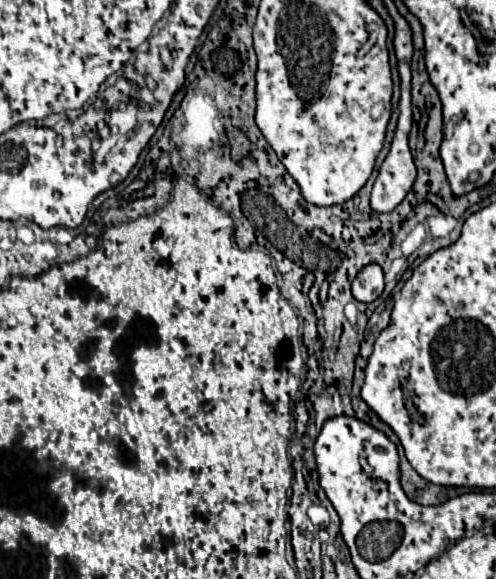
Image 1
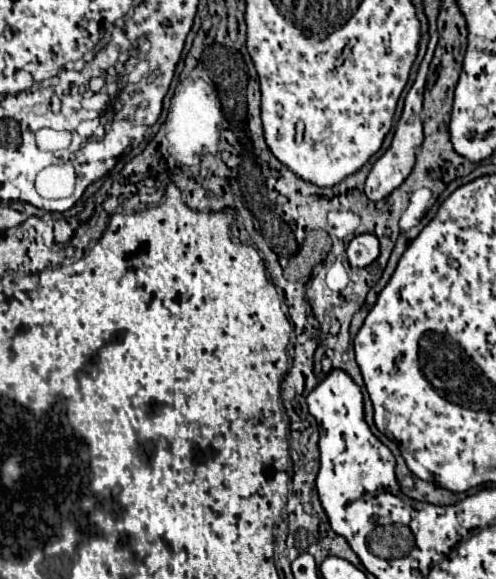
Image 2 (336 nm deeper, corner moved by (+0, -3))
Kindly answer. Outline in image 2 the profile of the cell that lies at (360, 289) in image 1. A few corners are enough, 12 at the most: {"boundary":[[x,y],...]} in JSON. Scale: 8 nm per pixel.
{"boundary":[[358,235],[346,257],[350,267],[364,269],[380,255],[376,235]]}

